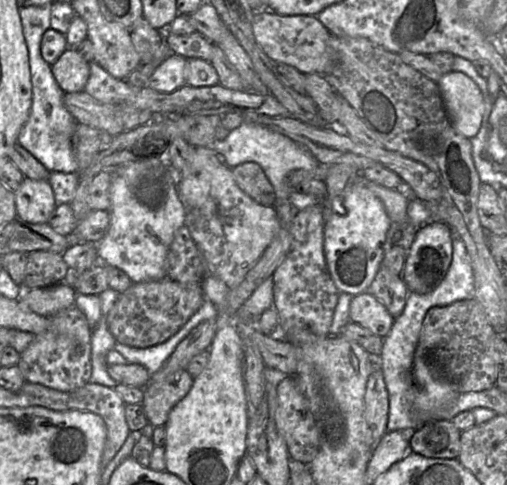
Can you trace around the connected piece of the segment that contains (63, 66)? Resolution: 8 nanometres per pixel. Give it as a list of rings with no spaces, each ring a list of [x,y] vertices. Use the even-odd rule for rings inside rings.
[[[67,48],[58,60],[51,65],[52,74],[66,93],[81,92],[89,78],[89,62],[74,49]]]

